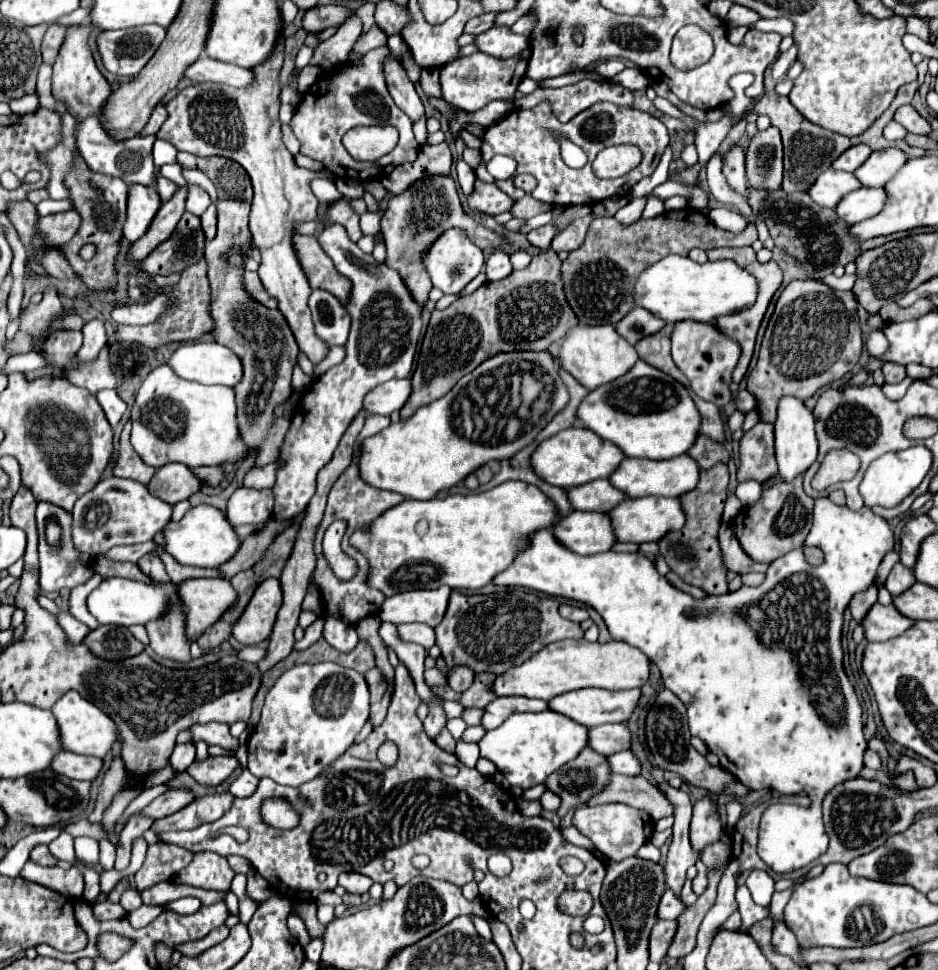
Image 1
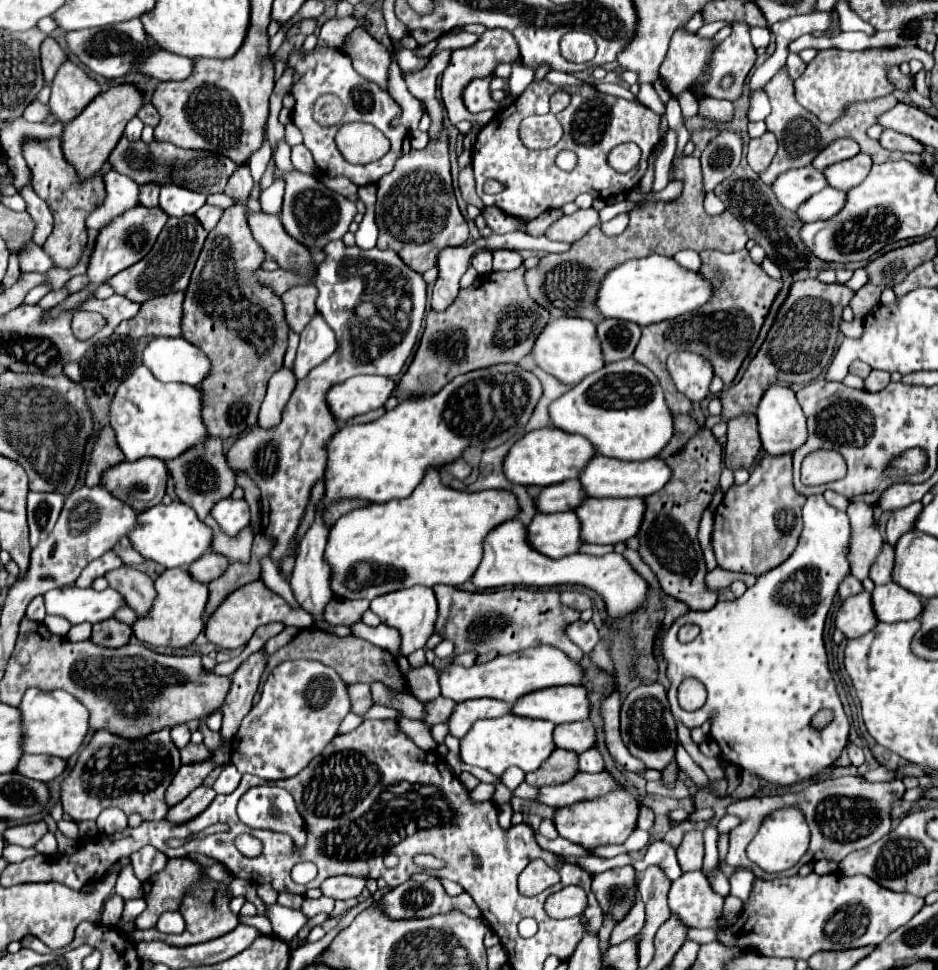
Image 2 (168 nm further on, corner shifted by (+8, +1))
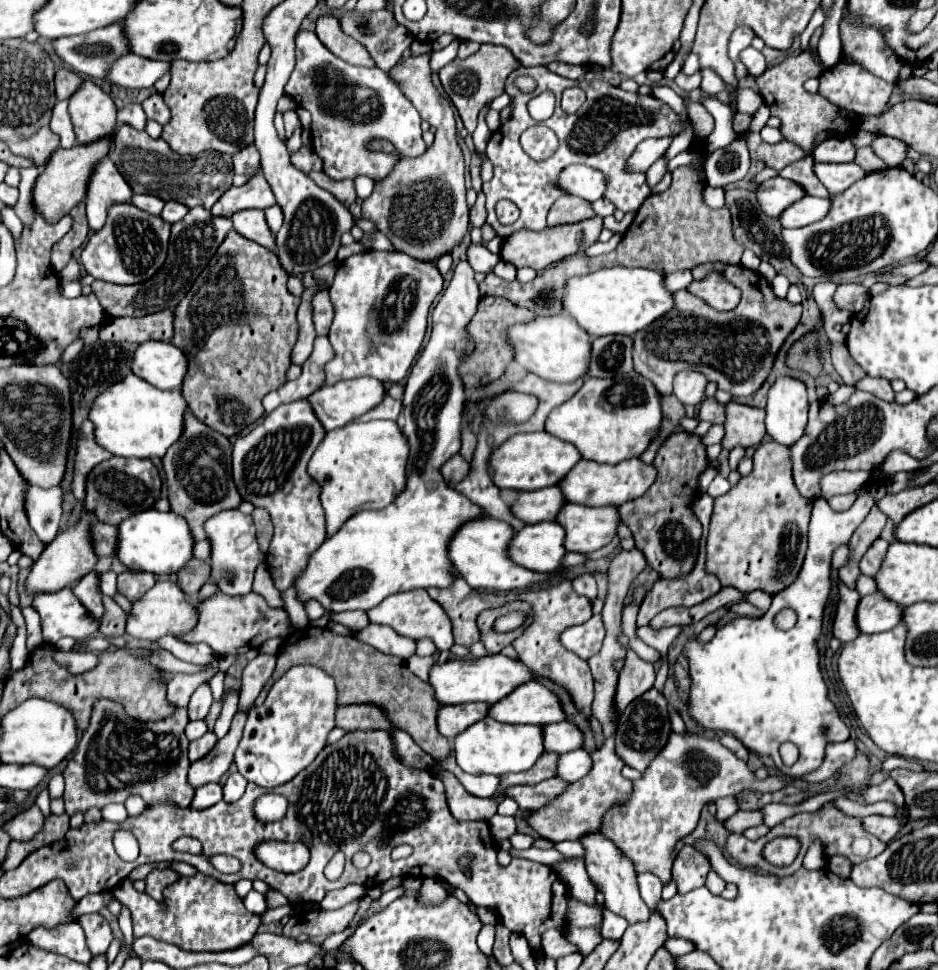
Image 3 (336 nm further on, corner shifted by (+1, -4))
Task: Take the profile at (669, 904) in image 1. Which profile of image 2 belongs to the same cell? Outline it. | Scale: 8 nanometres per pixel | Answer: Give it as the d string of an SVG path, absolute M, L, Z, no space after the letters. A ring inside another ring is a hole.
M635 901L635 905L629 909L629 913L619 921L619 925L615 925L611 937L609 937L609 945L619 945L631 937L635 937L643 927L643 903Z

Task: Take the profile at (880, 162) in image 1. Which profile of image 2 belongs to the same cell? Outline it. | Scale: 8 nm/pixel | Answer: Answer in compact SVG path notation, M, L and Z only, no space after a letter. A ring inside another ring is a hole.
M855 155L851 159L845 159L841 163L833 163L831 167L823 169L823 175L829 183L829 187L835 187L839 191L849 191L855 187L855 183L863 181L871 169L871 157L869 155Z

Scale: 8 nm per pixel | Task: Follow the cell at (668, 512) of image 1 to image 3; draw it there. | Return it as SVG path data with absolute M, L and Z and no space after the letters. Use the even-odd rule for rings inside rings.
M566 504L558 514L556 522L560 522L566 528L564 546L568 552L590 554L606 546L618 534L618 524L622 520L618 516L618 508L582 508L582 504Z

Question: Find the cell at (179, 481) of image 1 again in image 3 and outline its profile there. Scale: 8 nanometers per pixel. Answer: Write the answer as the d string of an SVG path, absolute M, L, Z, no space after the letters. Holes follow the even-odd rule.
M110 458L102 464L98 464L86 480L86 500L84 508L94 510L98 514L100 522L118 526L122 520L134 516L136 512L144 512L154 508L154 504L160 498L162 480L158 474L158 468L150 460L138 460L138 458Z

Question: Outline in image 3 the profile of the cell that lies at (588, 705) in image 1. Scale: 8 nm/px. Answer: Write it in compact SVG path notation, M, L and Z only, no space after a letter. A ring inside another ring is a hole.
M526 682L500 702L492 704L488 716L508 724L540 724L540 726L566 720L564 708L556 692L536 682Z

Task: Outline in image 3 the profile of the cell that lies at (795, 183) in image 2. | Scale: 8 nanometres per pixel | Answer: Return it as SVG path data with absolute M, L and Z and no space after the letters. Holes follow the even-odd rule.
M776 176L768 182L762 182L756 190L758 194L758 202L760 208L768 214L768 216L780 216L782 210L786 210L790 204L798 202L800 198L806 196L804 188L798 186L792 180L786 180L782 176Z

